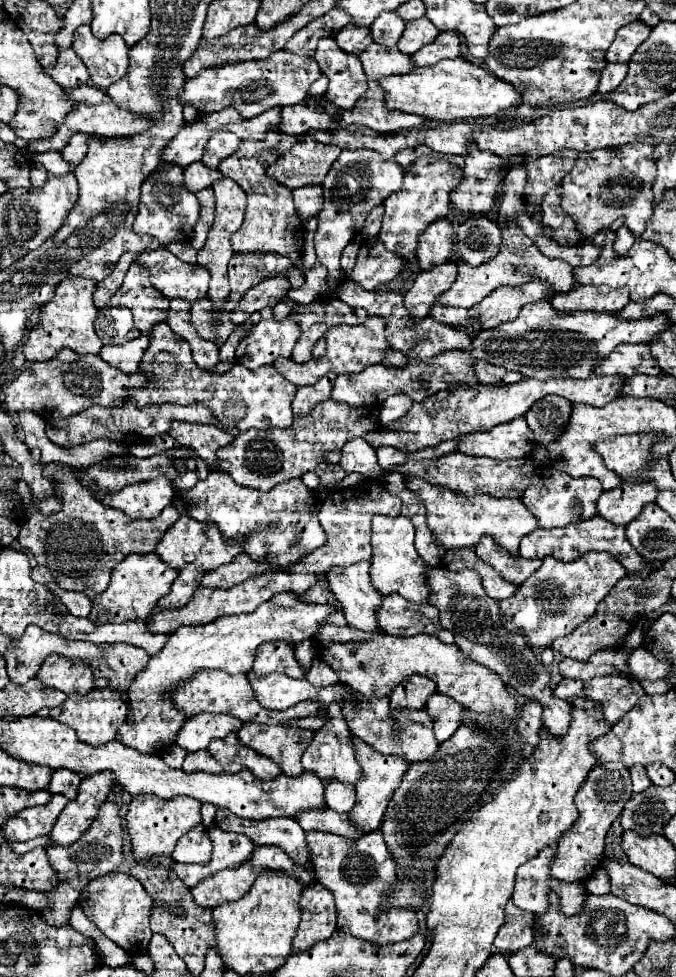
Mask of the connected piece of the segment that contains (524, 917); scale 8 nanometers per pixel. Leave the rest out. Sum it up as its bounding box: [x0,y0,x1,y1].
[493,901,535,953]

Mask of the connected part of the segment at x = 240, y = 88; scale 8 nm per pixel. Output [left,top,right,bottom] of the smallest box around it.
[179,51,321,119]

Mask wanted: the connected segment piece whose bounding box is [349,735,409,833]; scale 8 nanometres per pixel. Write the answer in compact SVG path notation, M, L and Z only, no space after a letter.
M351 735L351 743L355 745L355 757L363 769L363 781L359 781L357 785L357 803L349 811L349 815L355 827L363 829L365 833L371 833L381 825L383 809L387 809L387 803L391 801L391 793L395 793L395 789L399 787L399 781L403 779L403 773L407 773L409 763L403 761L403 757L381 755L379 751L375 751L371 745L367 745L355 735Z

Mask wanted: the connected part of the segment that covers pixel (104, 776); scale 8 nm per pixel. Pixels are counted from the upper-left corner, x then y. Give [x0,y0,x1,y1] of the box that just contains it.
[51,773,113,845]

